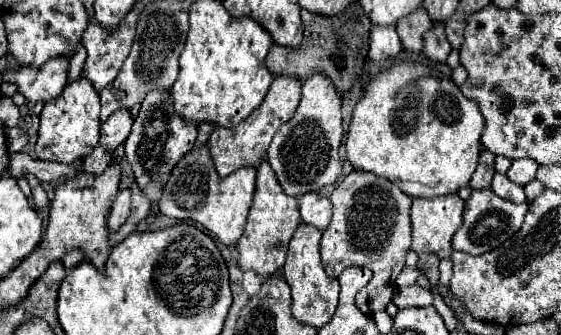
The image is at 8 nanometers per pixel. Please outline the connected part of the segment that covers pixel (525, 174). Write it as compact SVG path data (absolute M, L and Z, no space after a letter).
M521 159L521 161L511 161L511 167L507 171L507 177L517 183L517 185L527 185L529 181L535 179L535 171L537 171L537 163L533 163L531 159Z

